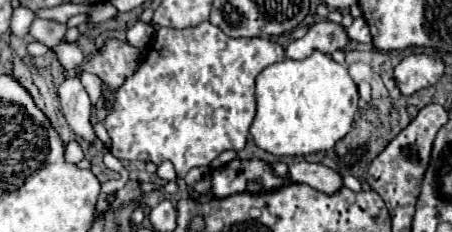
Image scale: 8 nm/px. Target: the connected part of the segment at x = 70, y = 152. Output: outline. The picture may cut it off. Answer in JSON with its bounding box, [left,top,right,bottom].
[65,141,83,163]

